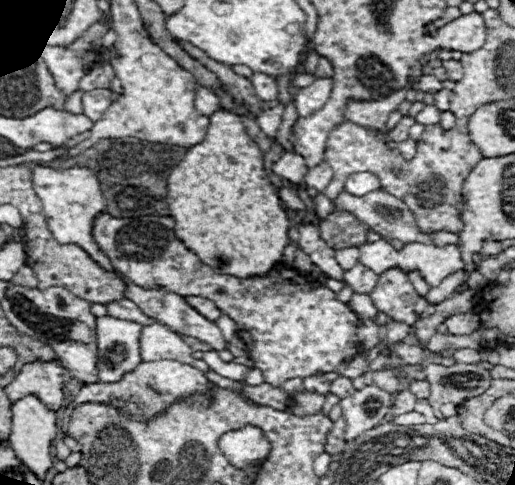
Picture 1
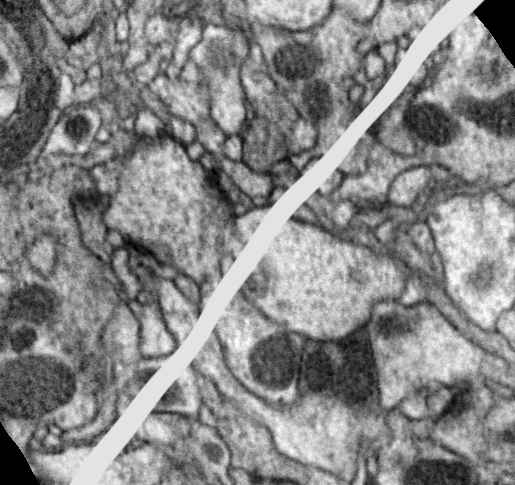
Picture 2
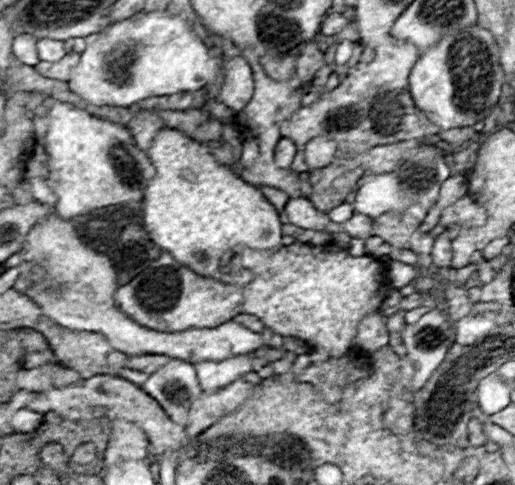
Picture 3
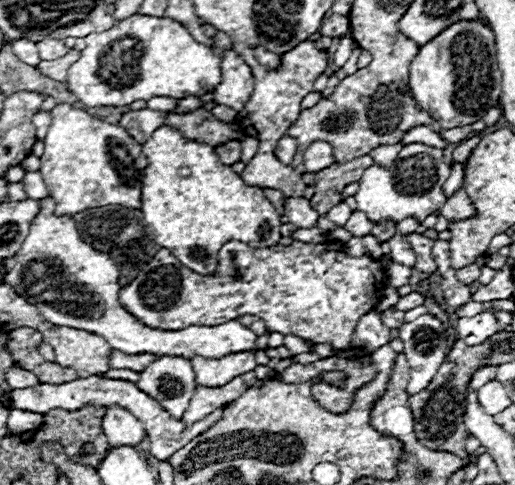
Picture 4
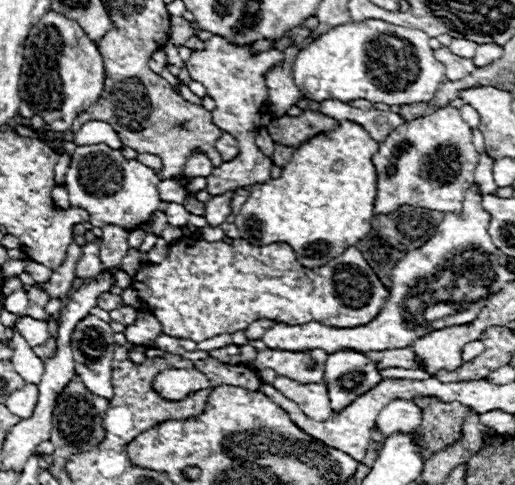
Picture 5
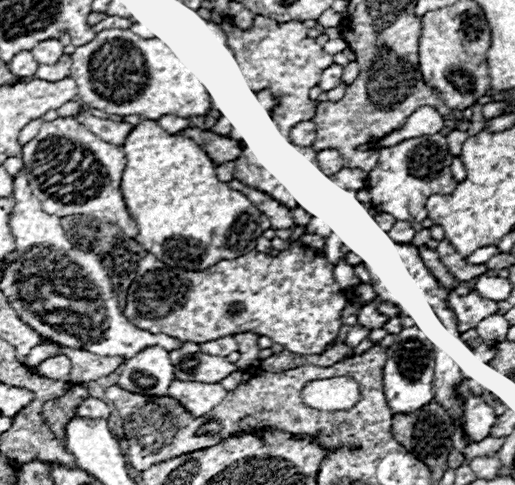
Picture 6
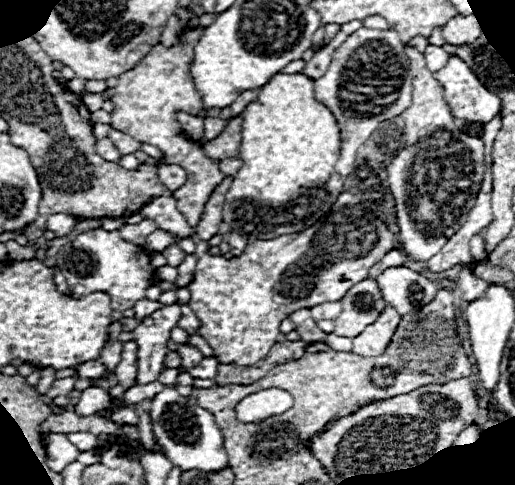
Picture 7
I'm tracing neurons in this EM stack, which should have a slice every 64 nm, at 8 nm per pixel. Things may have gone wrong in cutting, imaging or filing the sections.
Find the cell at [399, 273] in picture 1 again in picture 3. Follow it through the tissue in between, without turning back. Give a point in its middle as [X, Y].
[390, 227]

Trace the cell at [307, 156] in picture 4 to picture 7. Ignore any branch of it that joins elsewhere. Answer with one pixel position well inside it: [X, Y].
[164, 211]

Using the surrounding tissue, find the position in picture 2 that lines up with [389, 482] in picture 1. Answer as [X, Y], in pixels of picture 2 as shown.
[2, 111]

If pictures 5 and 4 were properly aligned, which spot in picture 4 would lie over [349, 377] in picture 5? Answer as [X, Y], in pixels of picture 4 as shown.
[165, 377]

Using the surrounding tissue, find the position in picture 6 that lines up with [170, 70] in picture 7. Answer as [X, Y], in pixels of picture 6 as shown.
[254, 37]

